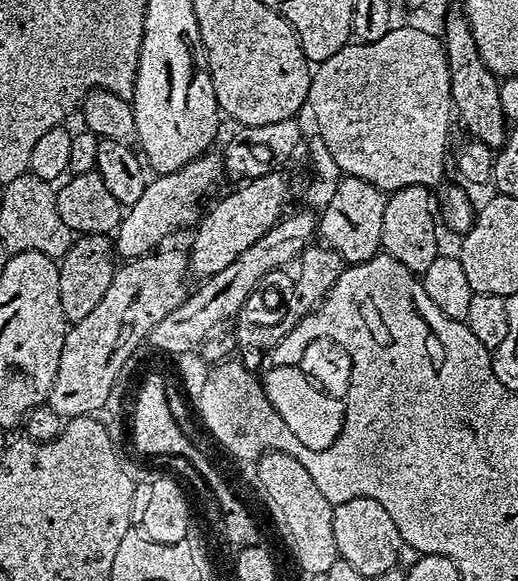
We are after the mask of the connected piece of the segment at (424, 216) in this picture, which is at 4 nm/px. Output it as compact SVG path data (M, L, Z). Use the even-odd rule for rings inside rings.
M426 185L391 190L387 194L388 202L382 219L381 250L417 275L423 275L426 267L430 267L430 263L434 263L434 259L442 253L440 237L436 234L438 217L434 212L434 197L428 193L431 192Z

